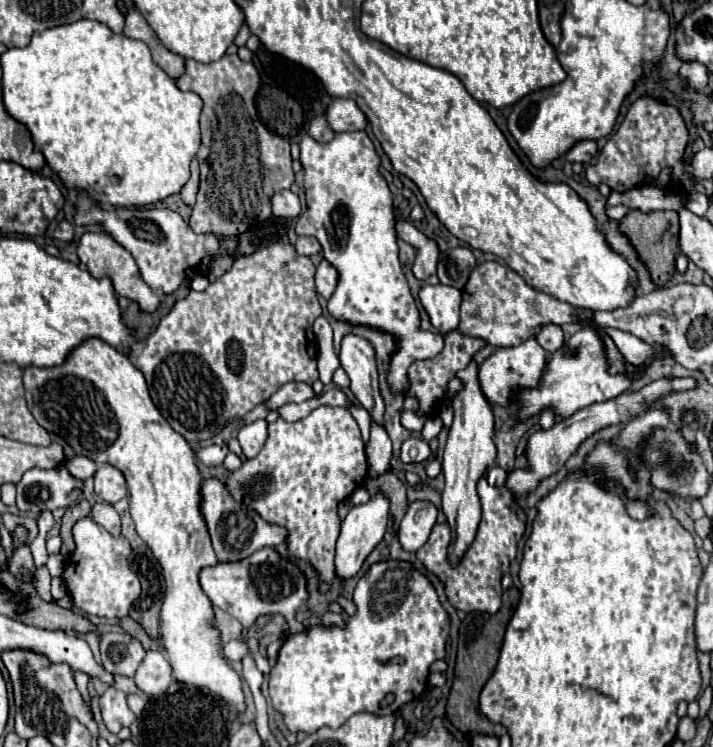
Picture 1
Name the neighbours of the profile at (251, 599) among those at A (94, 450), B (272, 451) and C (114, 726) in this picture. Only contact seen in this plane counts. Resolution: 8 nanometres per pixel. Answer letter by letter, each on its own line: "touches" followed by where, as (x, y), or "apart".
A: touches (199, 582)
B: touches (289, 557)
C: apart

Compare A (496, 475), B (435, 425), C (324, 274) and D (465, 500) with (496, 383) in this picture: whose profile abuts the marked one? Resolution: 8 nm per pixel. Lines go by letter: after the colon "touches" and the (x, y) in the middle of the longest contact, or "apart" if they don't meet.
A: apart
B: apart
C: apart
D: touches (481, 388)

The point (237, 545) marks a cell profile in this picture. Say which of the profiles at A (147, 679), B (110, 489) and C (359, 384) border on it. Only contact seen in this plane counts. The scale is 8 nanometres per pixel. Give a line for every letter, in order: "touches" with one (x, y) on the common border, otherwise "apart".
A: apart
B: apart
C: apart

